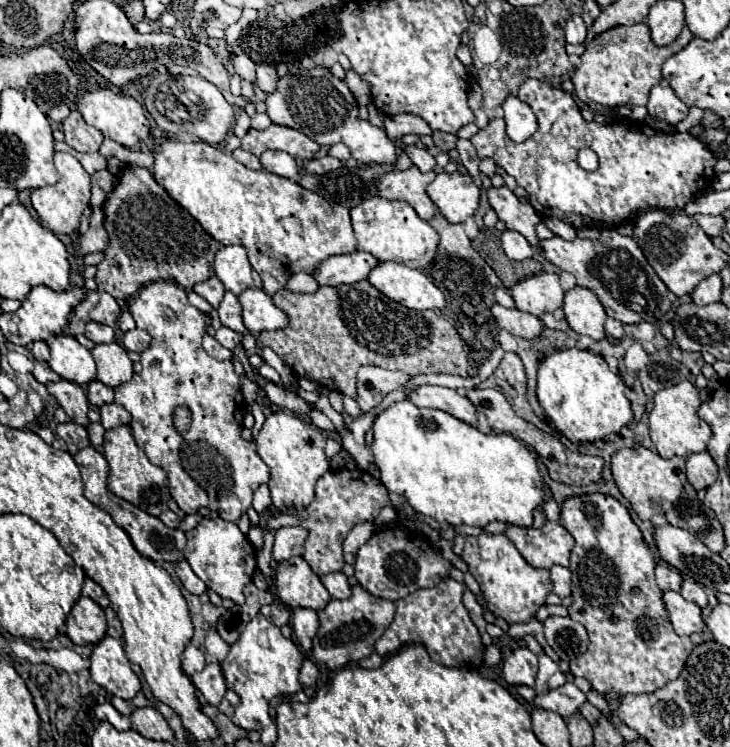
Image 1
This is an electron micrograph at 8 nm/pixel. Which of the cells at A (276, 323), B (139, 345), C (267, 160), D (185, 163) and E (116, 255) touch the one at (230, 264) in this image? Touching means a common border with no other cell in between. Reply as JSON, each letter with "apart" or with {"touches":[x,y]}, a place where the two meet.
{"A":{"touches":[245,289]},"B":"apart","C":"apart","D":{"touches":[245,252]},"E":{"touches":[213,260]}}

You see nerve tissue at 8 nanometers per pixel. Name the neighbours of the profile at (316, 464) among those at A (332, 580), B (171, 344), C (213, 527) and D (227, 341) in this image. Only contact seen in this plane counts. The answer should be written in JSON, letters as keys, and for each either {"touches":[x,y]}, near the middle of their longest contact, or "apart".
{"A":"apart","B":{"touches":[262,460]},"C":"apart","D":"apart"}

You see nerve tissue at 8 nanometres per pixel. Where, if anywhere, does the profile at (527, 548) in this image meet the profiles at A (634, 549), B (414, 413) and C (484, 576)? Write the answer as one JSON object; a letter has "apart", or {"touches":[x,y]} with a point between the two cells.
{"A":{"touches":[571,536]},"B":{"touches":[520,526]},"C":{"touches":[521,554]}}

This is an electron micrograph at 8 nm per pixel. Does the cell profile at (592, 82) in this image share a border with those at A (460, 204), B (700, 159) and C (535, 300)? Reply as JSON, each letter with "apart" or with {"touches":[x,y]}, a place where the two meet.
{"A":"apart","B":{"touches":[576,99]},"C":"apart"}

